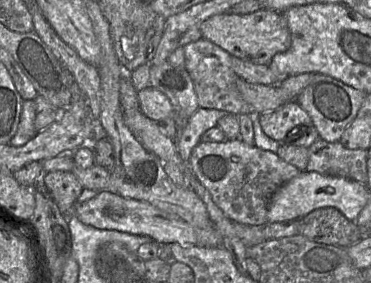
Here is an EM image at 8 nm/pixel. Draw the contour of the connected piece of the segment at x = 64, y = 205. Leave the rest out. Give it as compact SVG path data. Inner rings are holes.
M55 171L43 175L47 192L65 216L75 215L76 202L83 187L72 172Z

